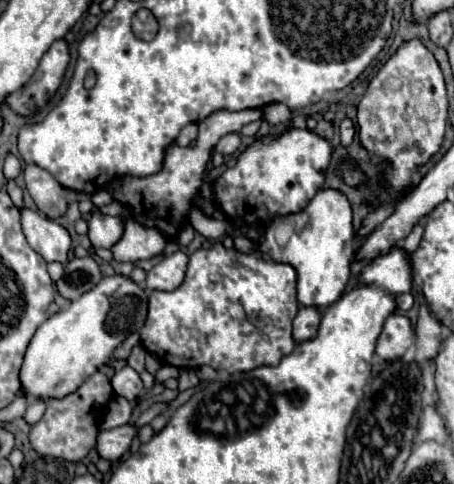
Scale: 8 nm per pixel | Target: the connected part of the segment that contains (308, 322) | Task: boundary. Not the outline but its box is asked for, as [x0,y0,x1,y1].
[293,305,321,343]

